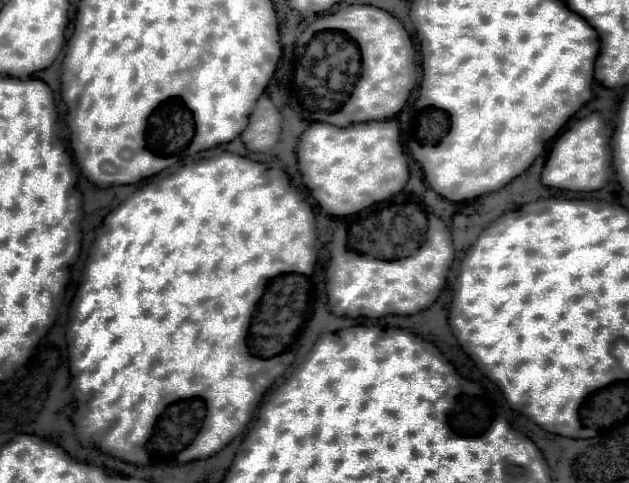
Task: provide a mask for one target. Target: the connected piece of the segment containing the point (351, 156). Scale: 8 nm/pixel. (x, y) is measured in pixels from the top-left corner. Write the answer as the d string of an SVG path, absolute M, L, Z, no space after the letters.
M396 119L354 123L350 127L312 123L300 137L298 169L318 205L338 217L354 215L392 197L410 179L408 157L400 143L400 123Z

